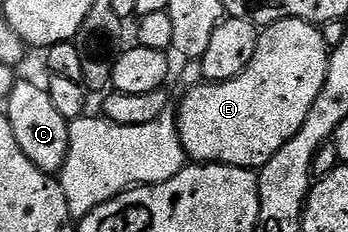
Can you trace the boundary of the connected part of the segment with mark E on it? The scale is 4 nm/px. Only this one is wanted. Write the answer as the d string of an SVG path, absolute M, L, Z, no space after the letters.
M286 17L282 21L275 21L273 25L267 26L261 32L260 42L254 51L254 59L250 59L250 63L246 67L246 71L242 71L242 75L238 75L229 81L191 86L187 90L188 94L180 101L180 113L175 114L176 124L180 128L180 142L185 154L196 163L229 165L230 167L242 167L253 171L259 171L264 168L266 163L270 163L270 159L274 159L274 155L278 155L278 151L282 151L282 147L286 147L286 143L290 143L290 139L294 139L294 135L298 135L298 127L302 127L302 123L306 123L306 115L310 115L310 107L314 107L314 99L318 99L318 91L322 91L322 87L326 83L330 45L324 42L324 37L320 33L323 32L311 21L303 21L297 17Z

